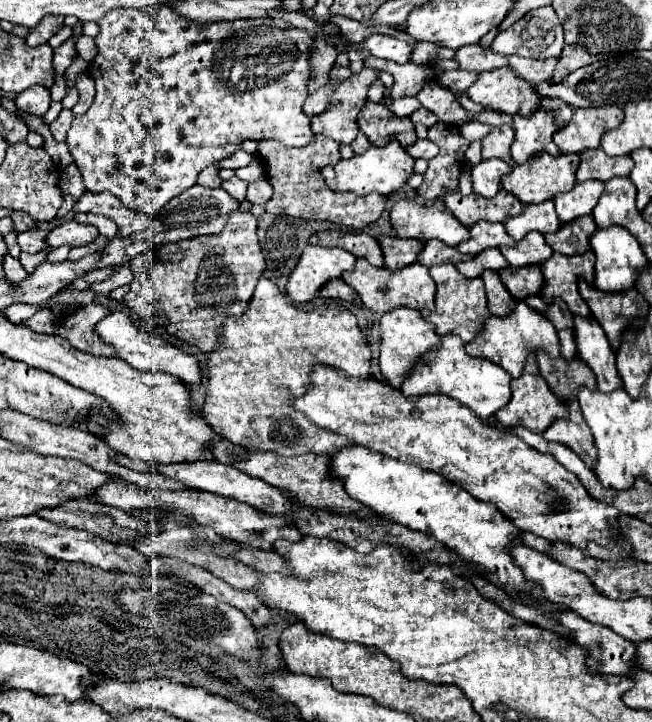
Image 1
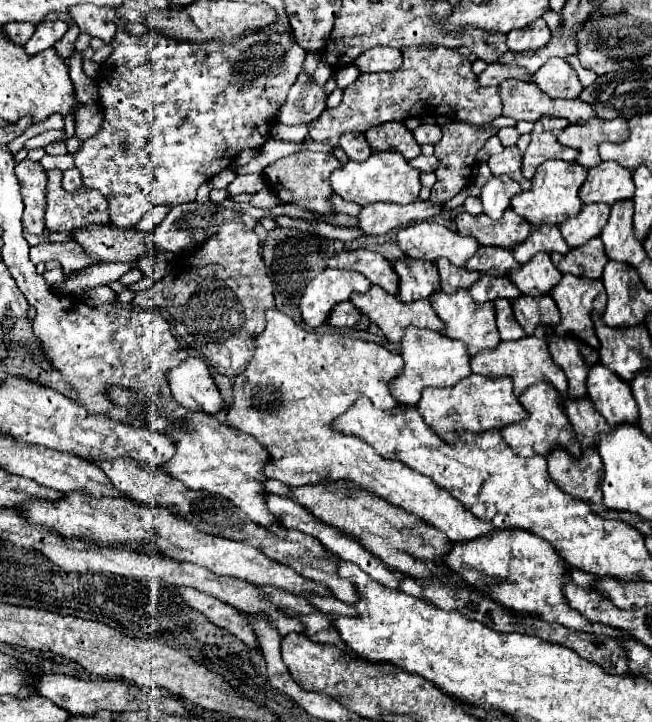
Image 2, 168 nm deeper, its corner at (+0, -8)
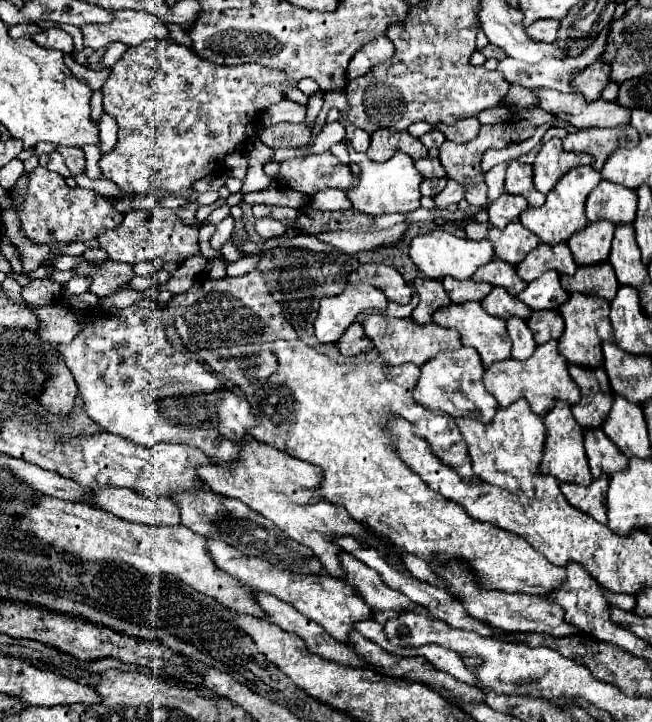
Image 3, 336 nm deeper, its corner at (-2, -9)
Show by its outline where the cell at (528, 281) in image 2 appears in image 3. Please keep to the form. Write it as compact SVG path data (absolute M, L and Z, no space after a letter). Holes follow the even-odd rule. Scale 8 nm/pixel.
M548 270L540 278L528 282L518 298L532 310L556 310L560 302L568 300L568 292L560 286L556 270Z

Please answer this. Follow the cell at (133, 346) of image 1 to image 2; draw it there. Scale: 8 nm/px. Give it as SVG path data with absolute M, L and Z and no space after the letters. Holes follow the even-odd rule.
M190 357L180 367L172 369L168 373L168 383L174 399L188 411L216 415L228 409L210 375L208 365L200 357Z

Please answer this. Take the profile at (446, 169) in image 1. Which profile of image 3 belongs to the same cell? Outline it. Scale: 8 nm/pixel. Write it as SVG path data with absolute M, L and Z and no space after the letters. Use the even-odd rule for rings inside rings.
M482 124L480 132L474 140L470 140L470 142L450 142L450 140L446 140L440 146L440 162L446 168L446 178L456 180L458 184L464 186L464 190L466 190L464 198L472 206L486 208L486 184L484 184L484 176L482 176L482 170L480 170L482 154L488 148L504 148L504 146L508 146L508 142L510 142L510 126L508 124ZM498 134L502 134L502 136L498 136ZM498 138L502 138L502 146L498 144Z

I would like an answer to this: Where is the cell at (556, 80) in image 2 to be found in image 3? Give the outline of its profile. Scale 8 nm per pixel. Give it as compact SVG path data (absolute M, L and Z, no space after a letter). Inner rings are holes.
M594 62L594 64L586 66L584 70L580 70L572 76L572 86L588 102L600 98L600 92L604 90L606 82L608 82L608 68L600 62Z

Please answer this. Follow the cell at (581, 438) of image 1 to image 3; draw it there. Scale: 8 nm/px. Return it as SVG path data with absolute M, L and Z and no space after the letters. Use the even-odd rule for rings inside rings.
M600 476L594 478L588 486L582 484L568 484L568 482L560 482L560 490L566 496L566 500L586 512L588 516L592 516L594 520L598 520L600 524L606 524L606 506L604 506L604 494L608 490L608 476Z

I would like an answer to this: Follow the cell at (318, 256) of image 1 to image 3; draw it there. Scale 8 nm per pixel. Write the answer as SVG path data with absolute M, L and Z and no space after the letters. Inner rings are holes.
M346 282L340 294L320 298L318 316L314 320L316 338L320 342L336 342L360 312L374 308L384 310L386 302L384 292L372 284L362 282L360 286L352 286Z

